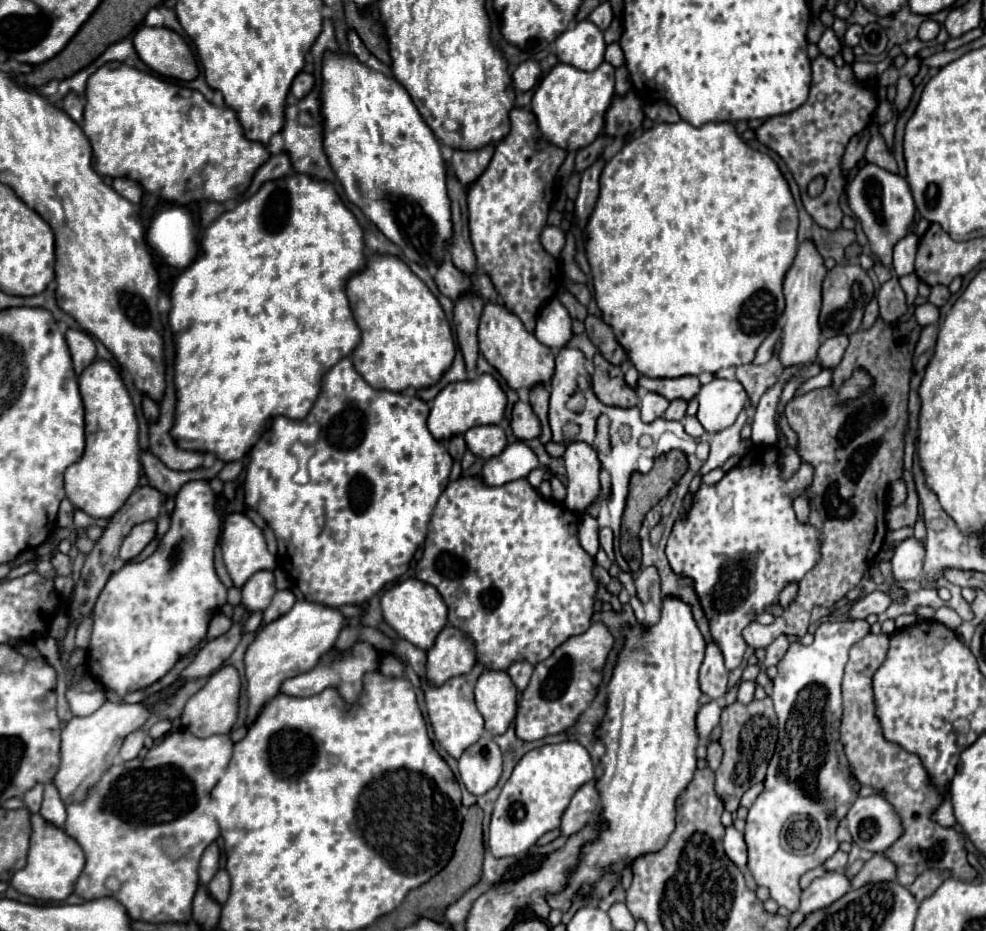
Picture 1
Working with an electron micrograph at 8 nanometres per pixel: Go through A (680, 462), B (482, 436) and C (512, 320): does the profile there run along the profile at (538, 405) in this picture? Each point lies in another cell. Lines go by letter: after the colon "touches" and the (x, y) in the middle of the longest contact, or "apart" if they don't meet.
A: apart
B: apart
C: touches (538, 382)

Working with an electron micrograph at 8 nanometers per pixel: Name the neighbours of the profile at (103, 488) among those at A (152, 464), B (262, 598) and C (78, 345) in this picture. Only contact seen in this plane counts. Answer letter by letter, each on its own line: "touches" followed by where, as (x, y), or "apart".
A: touches (141, 463)
B: apart
C: touches (87, 366)

